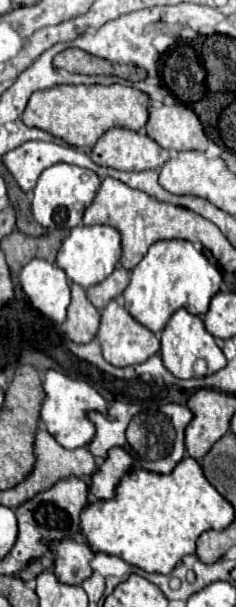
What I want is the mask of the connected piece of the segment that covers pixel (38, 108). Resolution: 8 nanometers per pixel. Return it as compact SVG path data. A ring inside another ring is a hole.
M63 84L51 90L31 94L21 120L25 126L41 128L55 138L65 140L67 144L83 150L91 150L95 142L101 138L105 130L111 128L127 128L127 130L143 130L149 116L149 96L139 92L137 88L113 84L113 86L73 86Z

